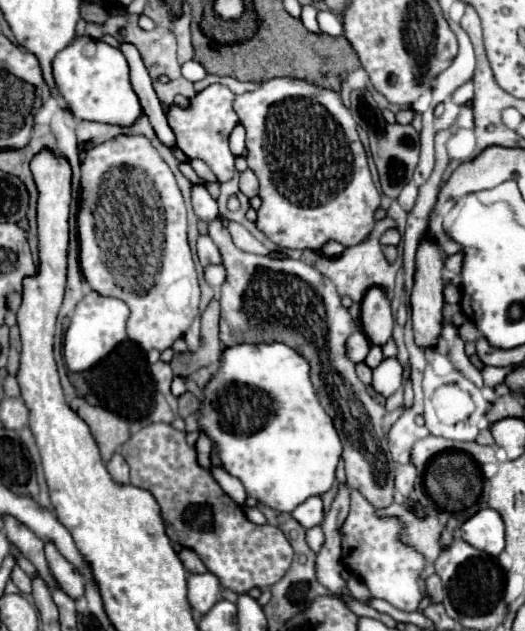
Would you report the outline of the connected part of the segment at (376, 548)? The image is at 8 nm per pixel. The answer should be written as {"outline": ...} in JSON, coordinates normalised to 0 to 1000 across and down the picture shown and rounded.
{"outline":[[[669,777],[669,808],[650,837],[653,891],[669,910],[684,913],[699,926],[710,948],[737,951],[768,970],[790,970],[806,948],[798,938],[798,910],[810,887],[783,865],[756,856],[760,840],[764,827],[756,821],[722,821],[714,805],[680,777]]]}

